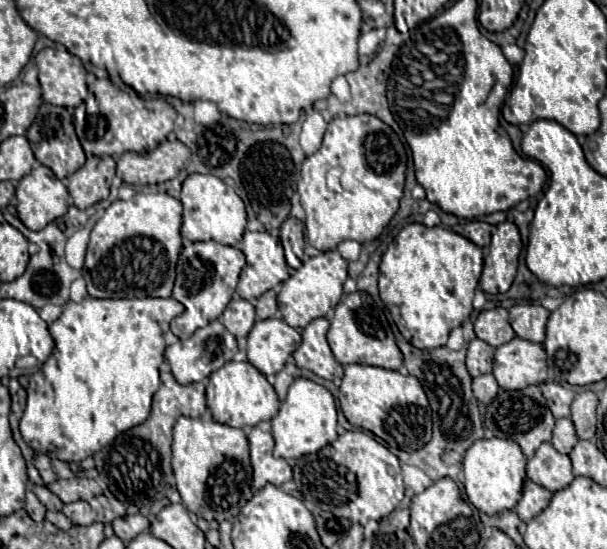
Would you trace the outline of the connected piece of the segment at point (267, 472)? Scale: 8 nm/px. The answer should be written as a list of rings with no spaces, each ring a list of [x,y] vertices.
[[[253,427],[249,433],[249,447],[251,447],[251,465],[253,465],[253,487],[261,489],[267,483],[281,485],[293,477],[293,471],[285,459],[273,457],[275,439],[271,433]]]

